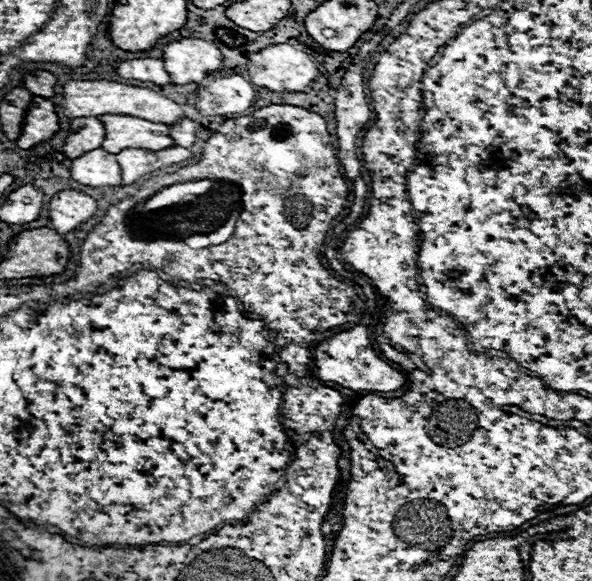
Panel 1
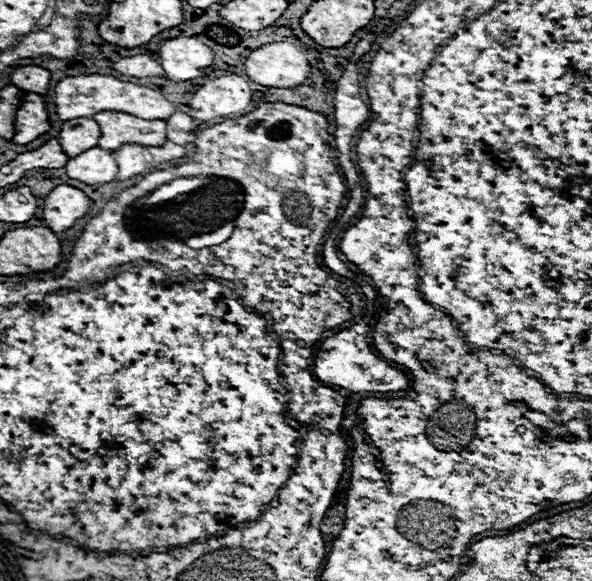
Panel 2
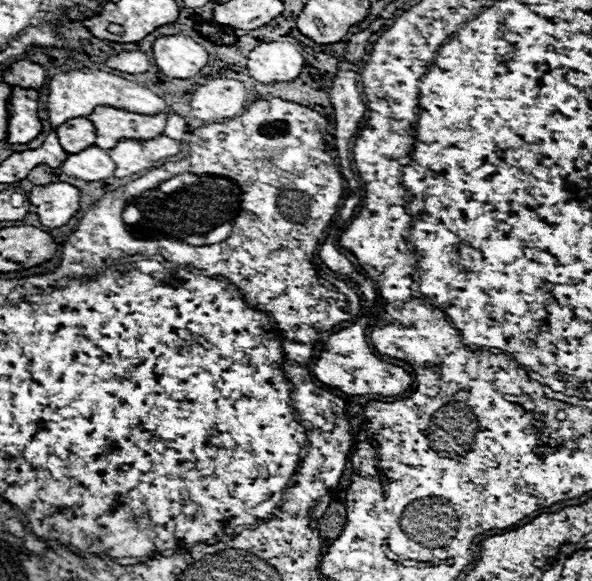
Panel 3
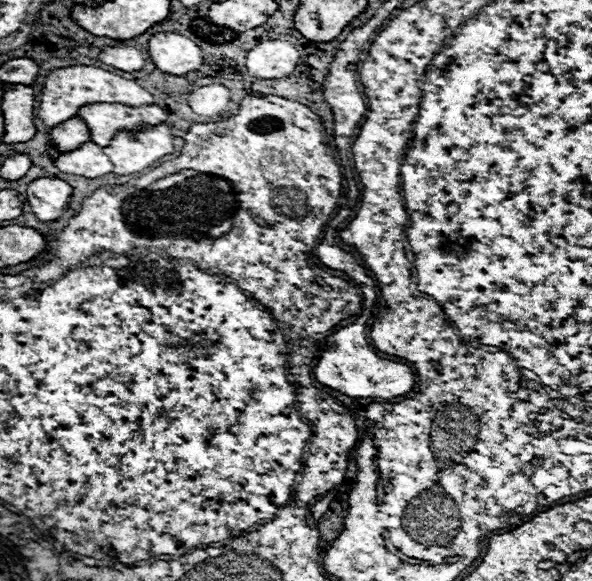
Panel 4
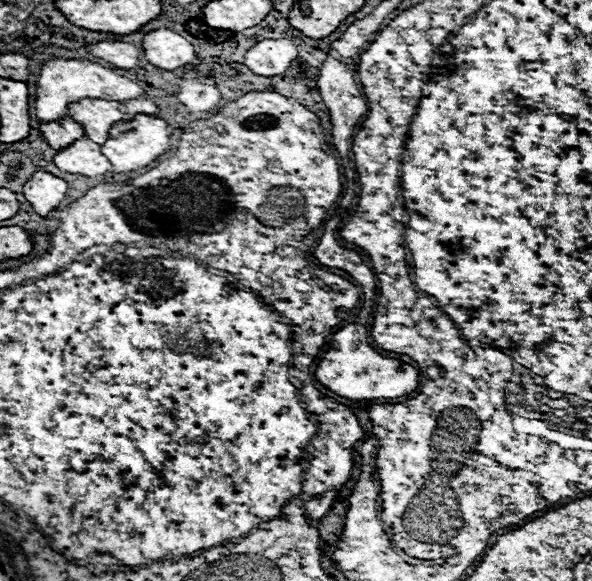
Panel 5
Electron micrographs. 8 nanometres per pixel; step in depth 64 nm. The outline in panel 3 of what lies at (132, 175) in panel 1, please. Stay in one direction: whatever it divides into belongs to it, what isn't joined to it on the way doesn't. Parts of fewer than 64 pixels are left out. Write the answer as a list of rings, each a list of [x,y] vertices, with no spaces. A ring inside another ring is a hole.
[[[164,134],[152,142],[118,142],[116,148],[108,150],[108,156],[112,156],[116,162],[116,178],[126,178],[130,174],[148,170],[158,160],[176,154],[180,154],[180,146]]]

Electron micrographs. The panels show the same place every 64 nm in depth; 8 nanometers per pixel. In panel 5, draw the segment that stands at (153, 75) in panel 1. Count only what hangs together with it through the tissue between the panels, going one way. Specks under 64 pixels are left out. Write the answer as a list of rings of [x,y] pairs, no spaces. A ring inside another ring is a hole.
[[[126,42],[90,44],[90,54],[94,54],[96,58],[102,58],[104,62],[110,62],[116,68],[122,68],[122,70],[136,68],[138,60],[140,60],[140,56],[130,54],[130,44],[126,44]]]

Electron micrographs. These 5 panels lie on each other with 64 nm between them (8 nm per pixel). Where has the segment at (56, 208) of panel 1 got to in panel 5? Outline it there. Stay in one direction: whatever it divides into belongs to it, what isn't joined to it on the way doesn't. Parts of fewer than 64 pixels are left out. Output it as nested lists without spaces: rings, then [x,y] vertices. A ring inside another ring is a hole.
[[[36,172],[32,178],[24,184],[24,196],[40,214],[46,218],[52,210],[58,208],[58,204],[66,198],[68,184],[62,178],[56,178],[48,172]]]

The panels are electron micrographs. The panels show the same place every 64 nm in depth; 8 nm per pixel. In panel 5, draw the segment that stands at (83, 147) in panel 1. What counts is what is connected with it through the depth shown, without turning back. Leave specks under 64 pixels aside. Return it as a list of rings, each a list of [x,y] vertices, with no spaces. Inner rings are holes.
[[[64,118],[64,120],[52,122],[52,124],[40,124],[40,134],[54,150],[62,150],[62,148],[74,144],[76,140],[86,138],[84,128],[72,118]]]

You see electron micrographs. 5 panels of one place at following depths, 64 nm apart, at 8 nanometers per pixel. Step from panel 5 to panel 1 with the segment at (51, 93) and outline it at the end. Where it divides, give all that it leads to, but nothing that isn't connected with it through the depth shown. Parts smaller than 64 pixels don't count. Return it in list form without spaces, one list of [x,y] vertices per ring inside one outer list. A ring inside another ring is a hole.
[[[68,80],[64,84],[64,114],[68,118],[82,118],[82,116],[102,116],[102,114],[128,114],[140,116],[150,122],[162,122],[166,126],[176,124],[178,120],[186,118],[180,104],[172,102],[170,98],[138,86],[126,86],[108,80]]]

